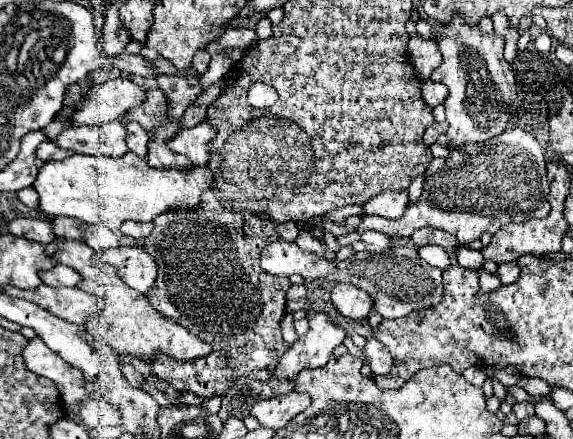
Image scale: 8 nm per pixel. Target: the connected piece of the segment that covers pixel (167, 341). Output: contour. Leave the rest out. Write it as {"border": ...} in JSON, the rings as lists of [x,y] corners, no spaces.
{"border":[[[62,242],[62,250],[54,256],[54,260],[78,270],[84,278],[80,288],[90,294],[96,294],[98,298],[104,300],[104,308],[96,316],[90,318],[86,328],[90,334],[98,336],[102,342],[106,342],[118,354],[134,356],[144,362],[148,362],[148,356],[154,356],[156,352],[166,352],[166,356],[172,356],[180,362],[196,360],[196,358],[210,354],[208,346],[200,338],[190,334],[186,328],[182,328],[176,322],[166,324],[166,316],[160,316],[160,312],[156,312],[156,308],[152,308],[152,304],[146,300],[146,296],[128,288],[128,284],[124,284],[124,280],[120,280],[120,276],[116,276],[116,268],[112,268],[110,264],[100,264],[98,252],[94,248],[90,248],[88,244]]]}

